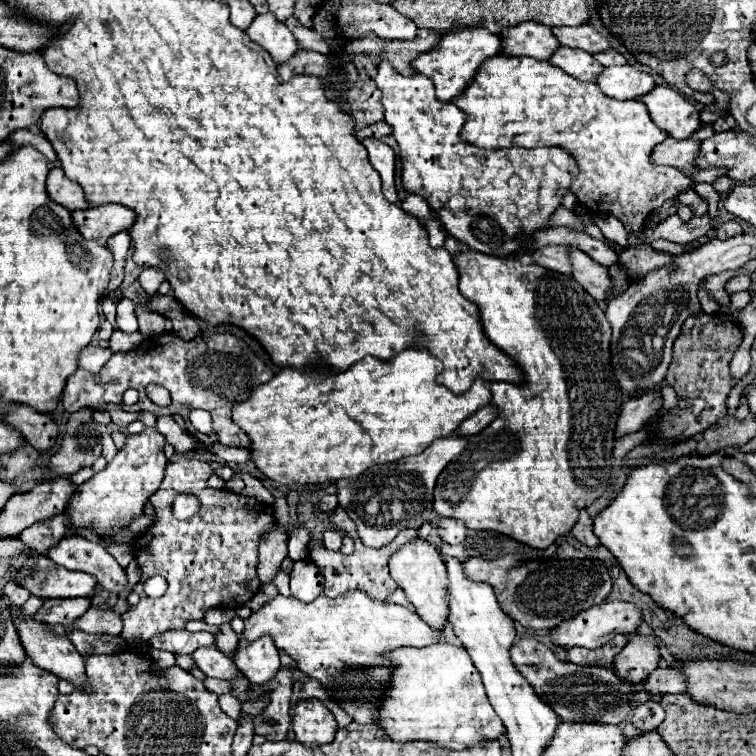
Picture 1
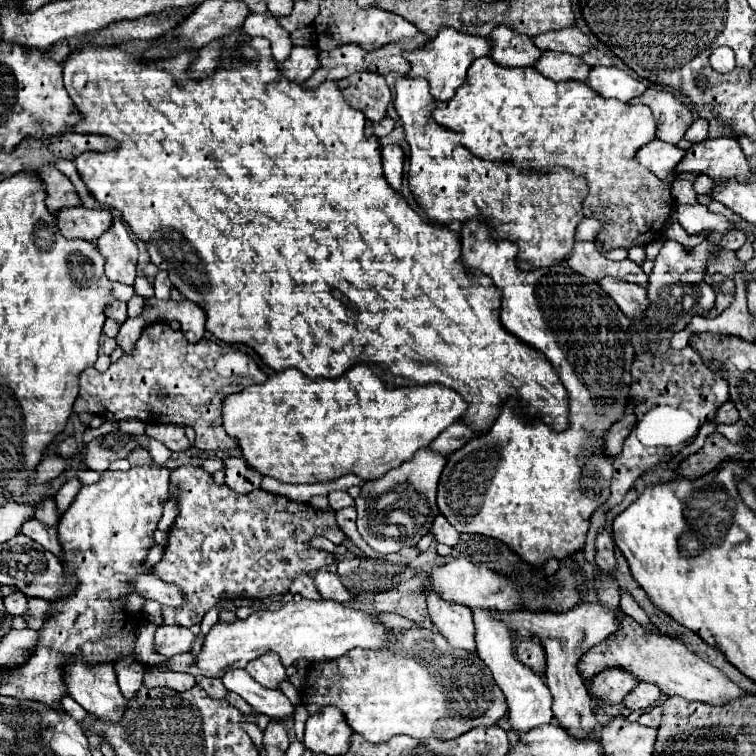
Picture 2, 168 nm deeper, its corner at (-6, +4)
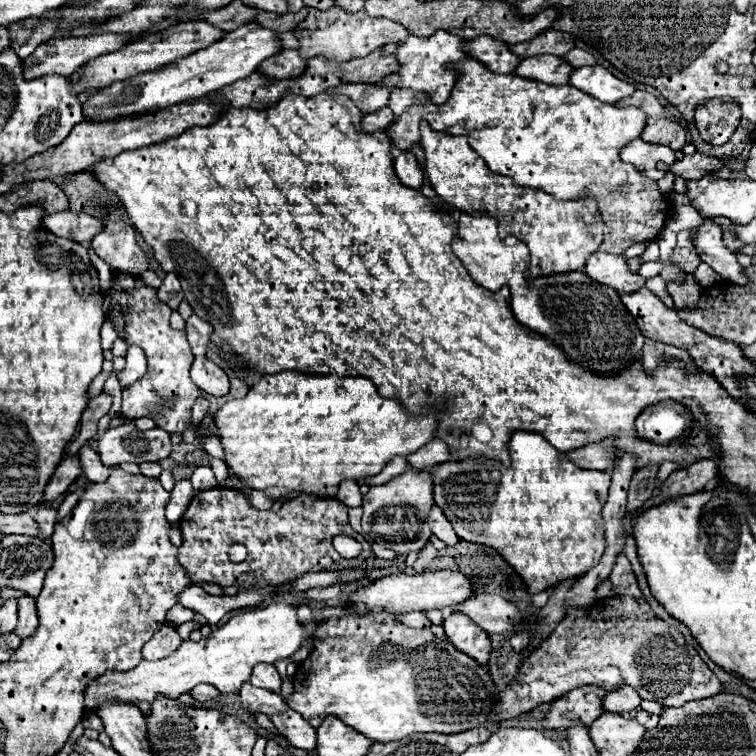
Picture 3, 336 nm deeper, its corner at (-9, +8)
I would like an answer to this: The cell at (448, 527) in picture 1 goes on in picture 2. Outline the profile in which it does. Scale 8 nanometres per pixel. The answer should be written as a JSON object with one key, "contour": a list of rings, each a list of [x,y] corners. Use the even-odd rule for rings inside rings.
{"contour":[[[442,514],[436,516],[432,524],[432,534],[440,544],[448,544],[448,546],[456,546],[460,540],[460,532]]]}

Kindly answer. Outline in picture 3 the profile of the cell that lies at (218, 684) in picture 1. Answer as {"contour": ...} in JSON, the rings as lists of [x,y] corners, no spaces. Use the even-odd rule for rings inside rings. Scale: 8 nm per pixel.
{"contour":[[[199,684],[195,686],[191,692],[189,692],[197,702],[207,702],[207,700],[213,700],[219,696],[219,690],[211,688],[211,684]]]}

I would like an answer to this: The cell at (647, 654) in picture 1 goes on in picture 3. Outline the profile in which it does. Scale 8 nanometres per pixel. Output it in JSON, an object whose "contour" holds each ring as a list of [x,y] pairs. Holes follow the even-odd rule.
{"contour":[[[589,686],[567,692],[565,696],[561,696],[551,704],[549,712],[541,720],[541,728],[555,730],[559,732],[561,738],[567,738],[567,728],[571,728],[573,724],[589,726],[603,714],[601,702],[605,694],[607,692],[603,692],[603,688],[589,688]]]}

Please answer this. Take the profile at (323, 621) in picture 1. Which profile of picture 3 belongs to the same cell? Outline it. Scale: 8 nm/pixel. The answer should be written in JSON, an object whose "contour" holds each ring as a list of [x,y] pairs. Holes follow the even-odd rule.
{"contour":[[[269,604],[265,608],[237,612],[229,622],[215,628],[209,638],[199,642],[185,640],[171,656],[147,662],[141,660],[133,670],[127,672],[105,672],[97,680],[91,680],[85,688],[85,710],[95,712],[103,700],[115,700],[125,704],[153,702],[159,694],[165,698],[179,698],[193,686],[205,682],[215,686],[219,692],[239,692],[251,676],[251,670],[259,662],[273,664],[289,658],[309,638],[307,630],[295,620],[297,608],[289,604]]]}

